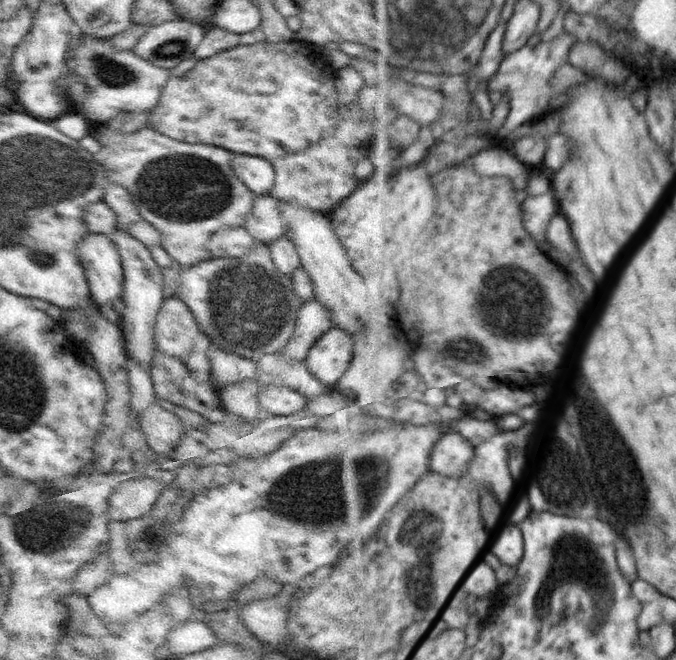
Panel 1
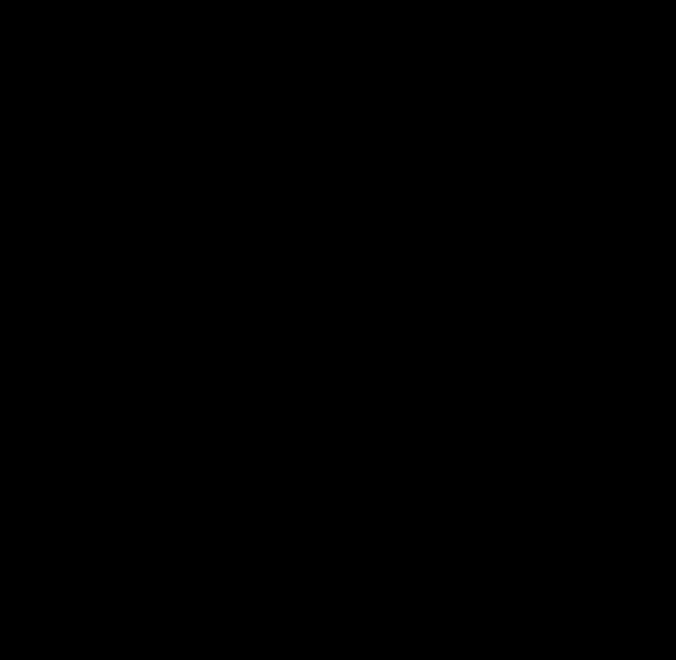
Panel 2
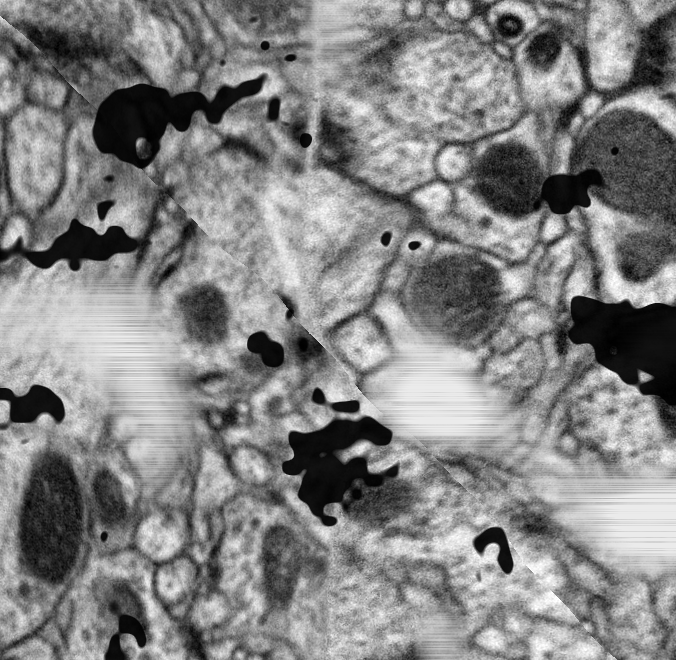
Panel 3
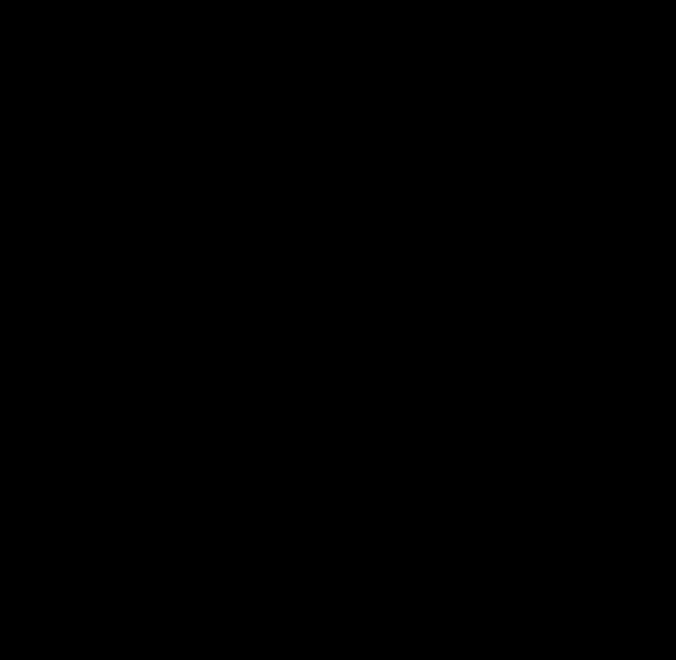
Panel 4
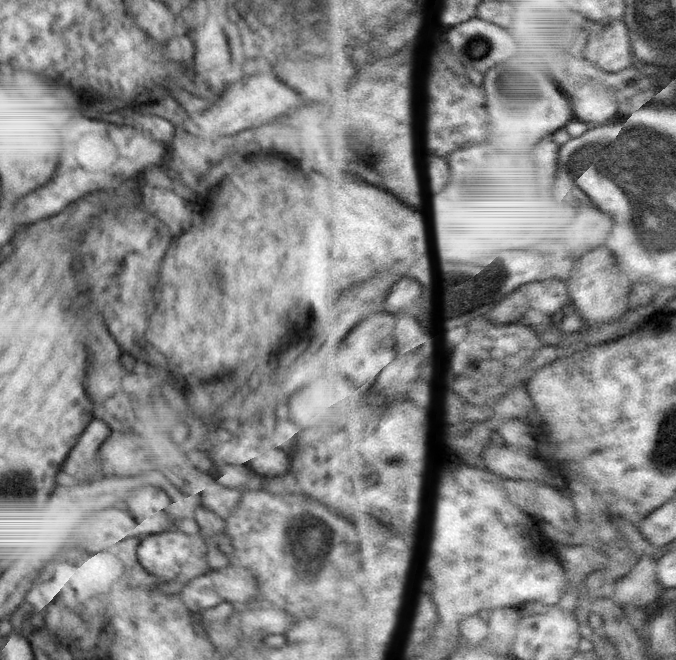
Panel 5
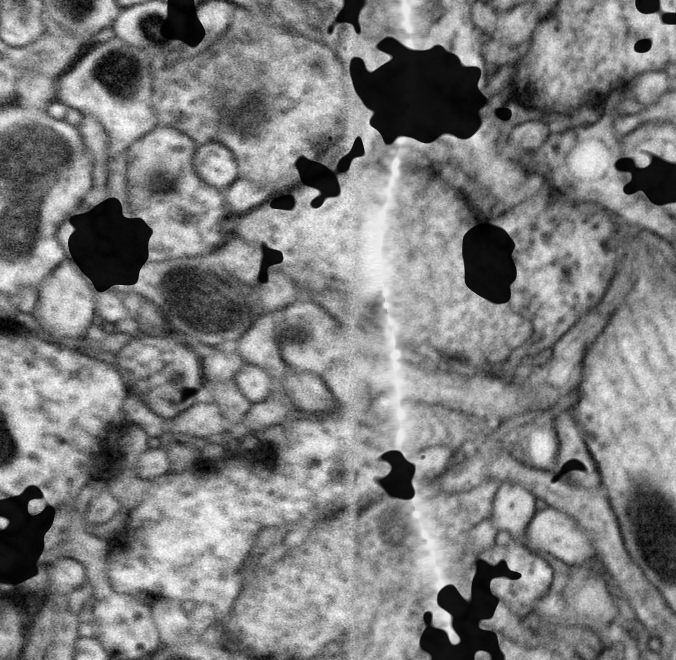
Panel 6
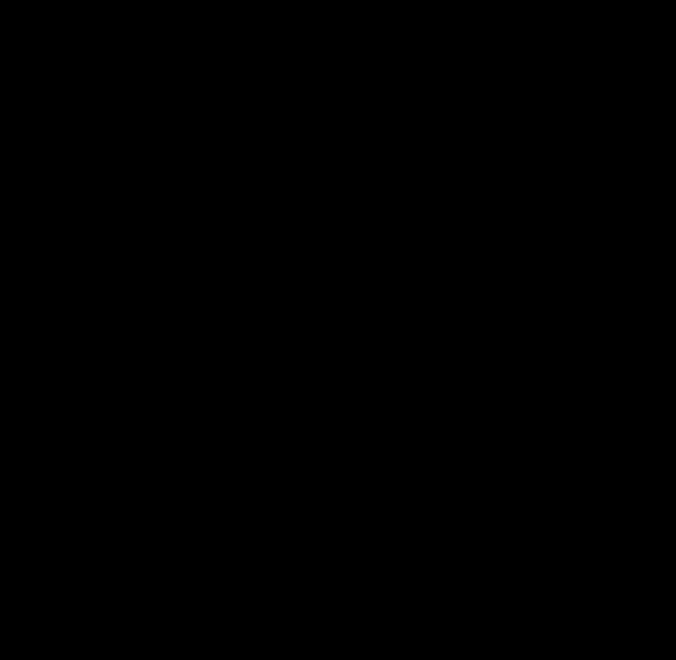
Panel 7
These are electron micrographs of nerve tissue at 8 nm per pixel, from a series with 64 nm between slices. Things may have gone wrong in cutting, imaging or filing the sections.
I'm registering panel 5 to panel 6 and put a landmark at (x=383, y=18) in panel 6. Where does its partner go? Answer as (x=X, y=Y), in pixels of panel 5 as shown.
(x=302, y=35)

